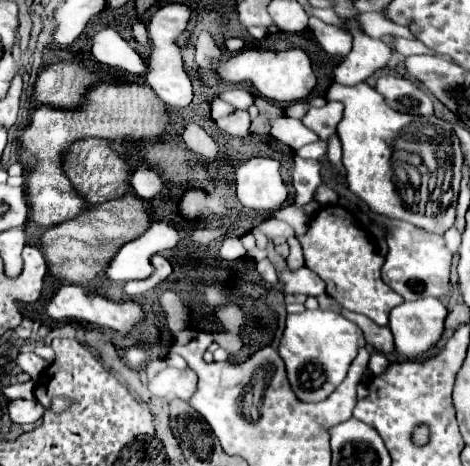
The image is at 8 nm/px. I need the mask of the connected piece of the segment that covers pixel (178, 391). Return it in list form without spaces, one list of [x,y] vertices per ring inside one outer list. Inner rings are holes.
[[[165,368],[149,382],[149,392],[153,396],[169,400],[171,398],[189,400],[195,390],[197,390],[197,376],[189,368],[185,370]]]

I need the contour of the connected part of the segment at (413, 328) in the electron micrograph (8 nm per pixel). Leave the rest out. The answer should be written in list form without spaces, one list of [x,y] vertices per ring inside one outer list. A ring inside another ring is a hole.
[[[439,298],[403,302],[389,314],[395,350],[403,358],[421,358],[441,338],[447,308]]]

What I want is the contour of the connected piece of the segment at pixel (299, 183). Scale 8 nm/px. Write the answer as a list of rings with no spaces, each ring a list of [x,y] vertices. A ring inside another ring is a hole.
[[[293,154],[295,172],[293,172],[293,190],[295,190],[295,206],[307,204],[313,198],[315,188],[321,184],[319,176],[319,162],[305,160]]]

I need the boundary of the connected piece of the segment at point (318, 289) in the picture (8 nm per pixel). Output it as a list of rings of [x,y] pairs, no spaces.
[[[303,266],[296,271],[288,268],[283,270],[274,288],[283,294],[319,296],[325,292],[325,282],[315,272]]]

